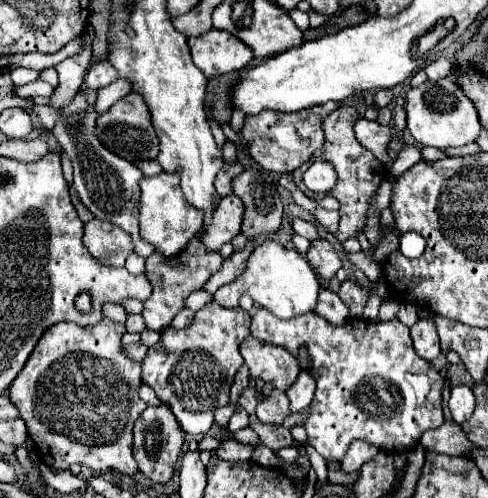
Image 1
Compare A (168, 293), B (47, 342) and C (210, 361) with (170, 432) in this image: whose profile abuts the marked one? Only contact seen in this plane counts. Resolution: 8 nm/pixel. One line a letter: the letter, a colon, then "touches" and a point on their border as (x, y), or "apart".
A: apart
B: touches (132, 440)
C: touches (175, 417)

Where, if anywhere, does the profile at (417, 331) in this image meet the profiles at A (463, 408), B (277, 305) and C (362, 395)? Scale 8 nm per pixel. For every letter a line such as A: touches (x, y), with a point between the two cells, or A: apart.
A: apart
B: apart
C: touches (415, 349)

